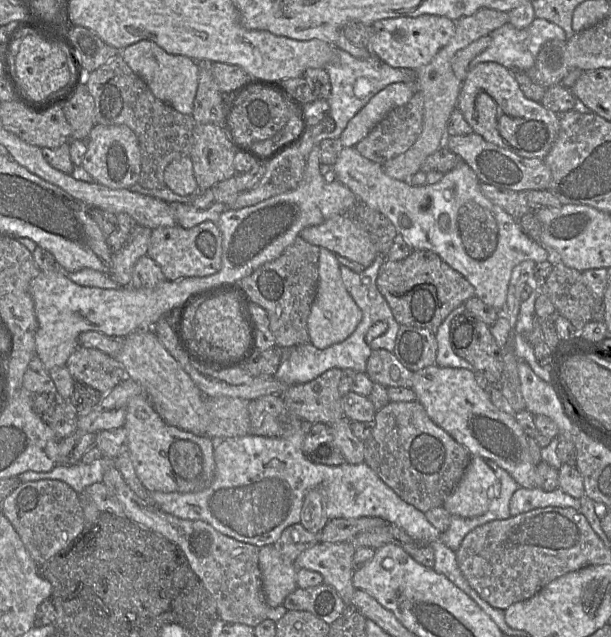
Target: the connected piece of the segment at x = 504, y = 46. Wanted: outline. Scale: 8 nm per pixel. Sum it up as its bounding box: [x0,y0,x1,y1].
[468,18,567,71]

